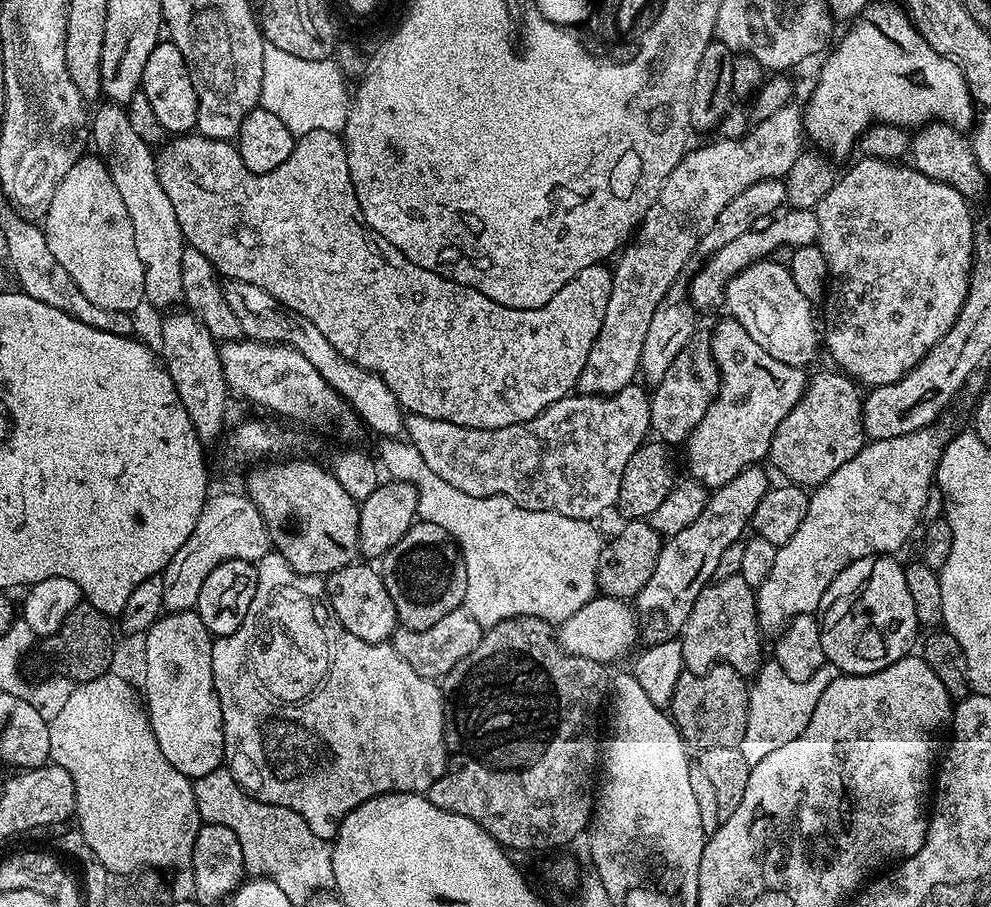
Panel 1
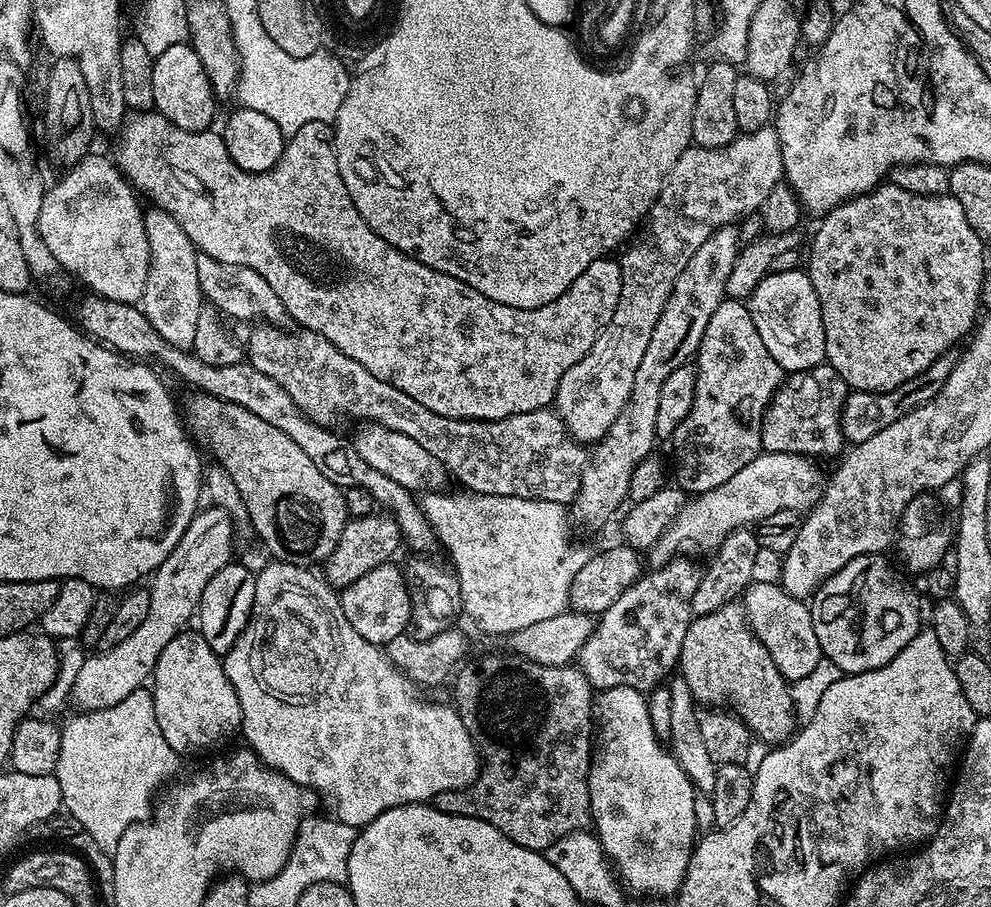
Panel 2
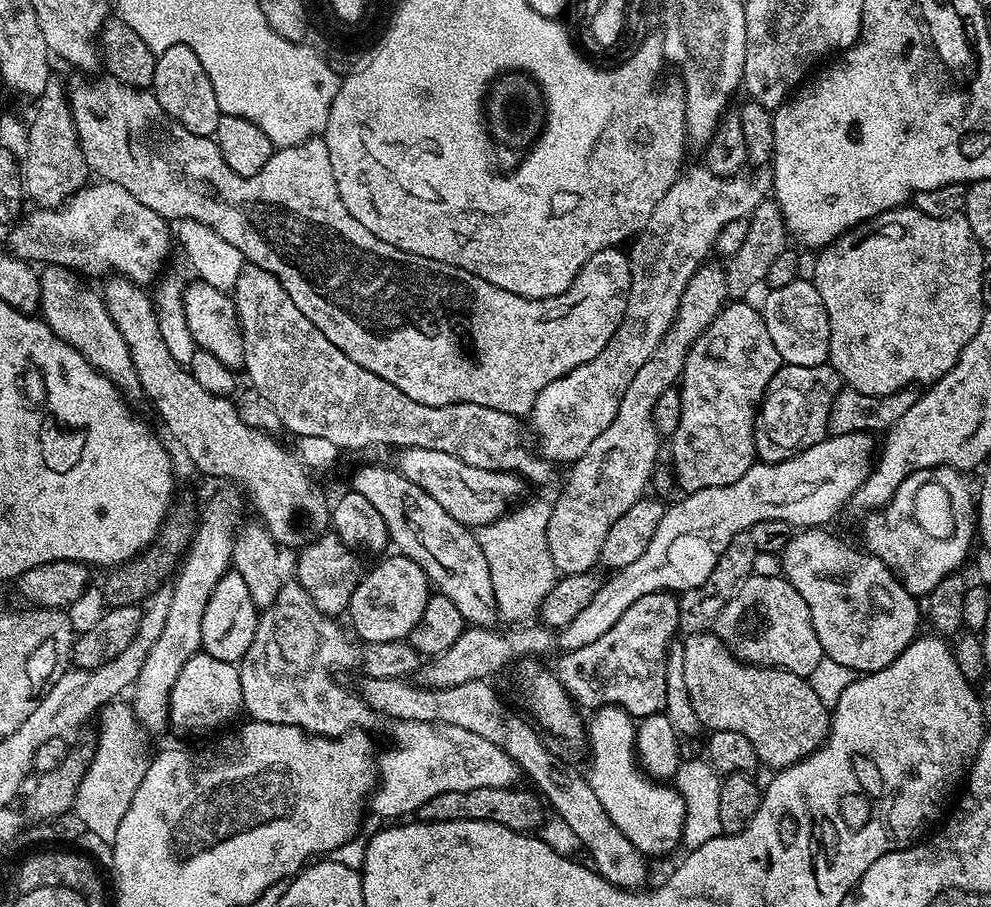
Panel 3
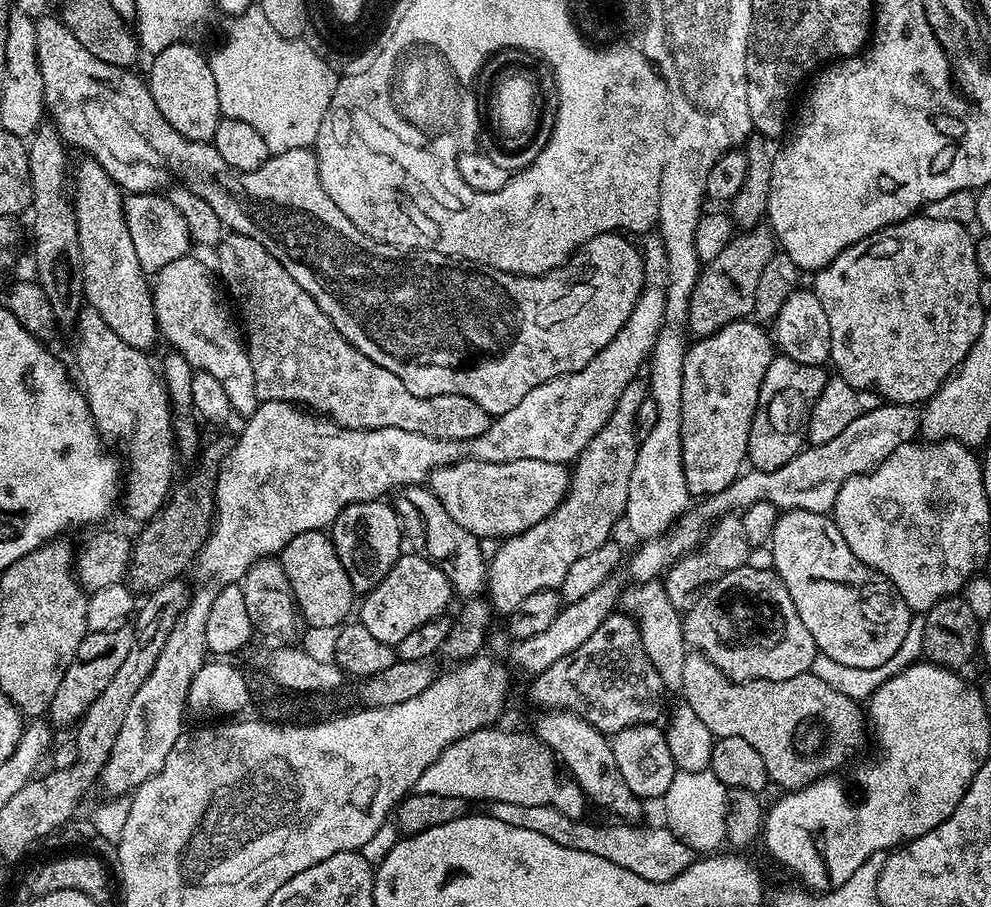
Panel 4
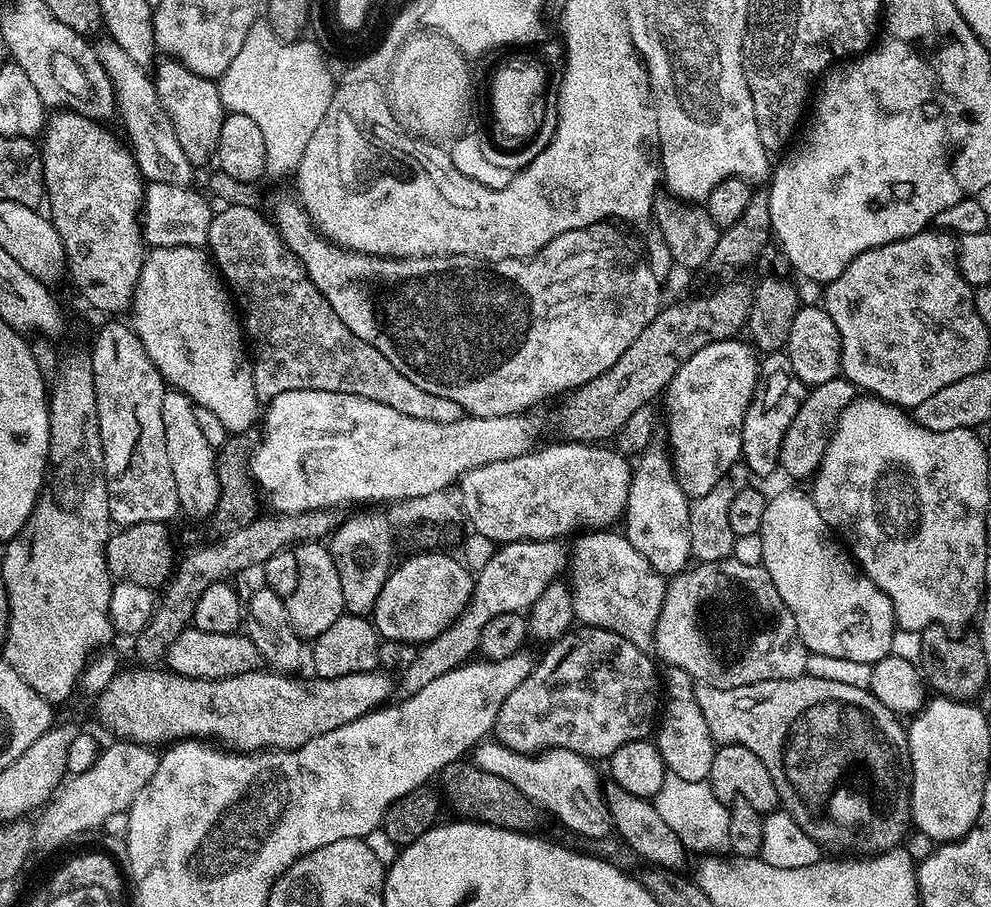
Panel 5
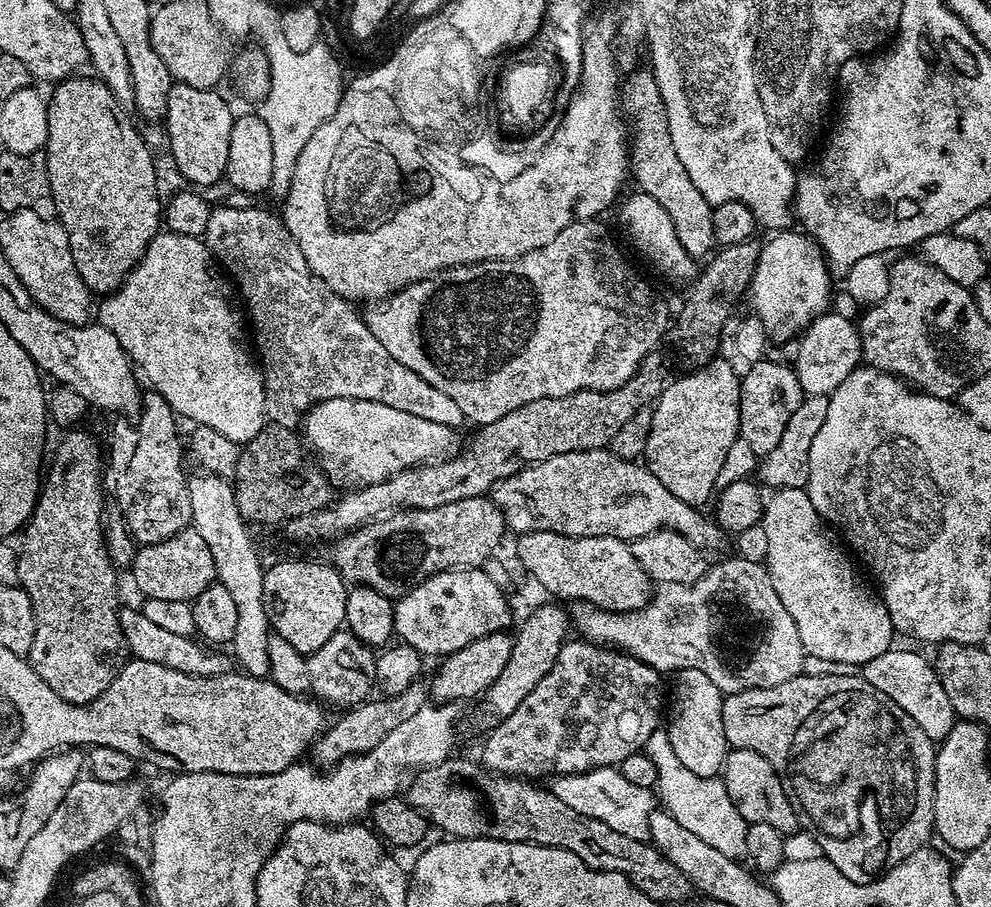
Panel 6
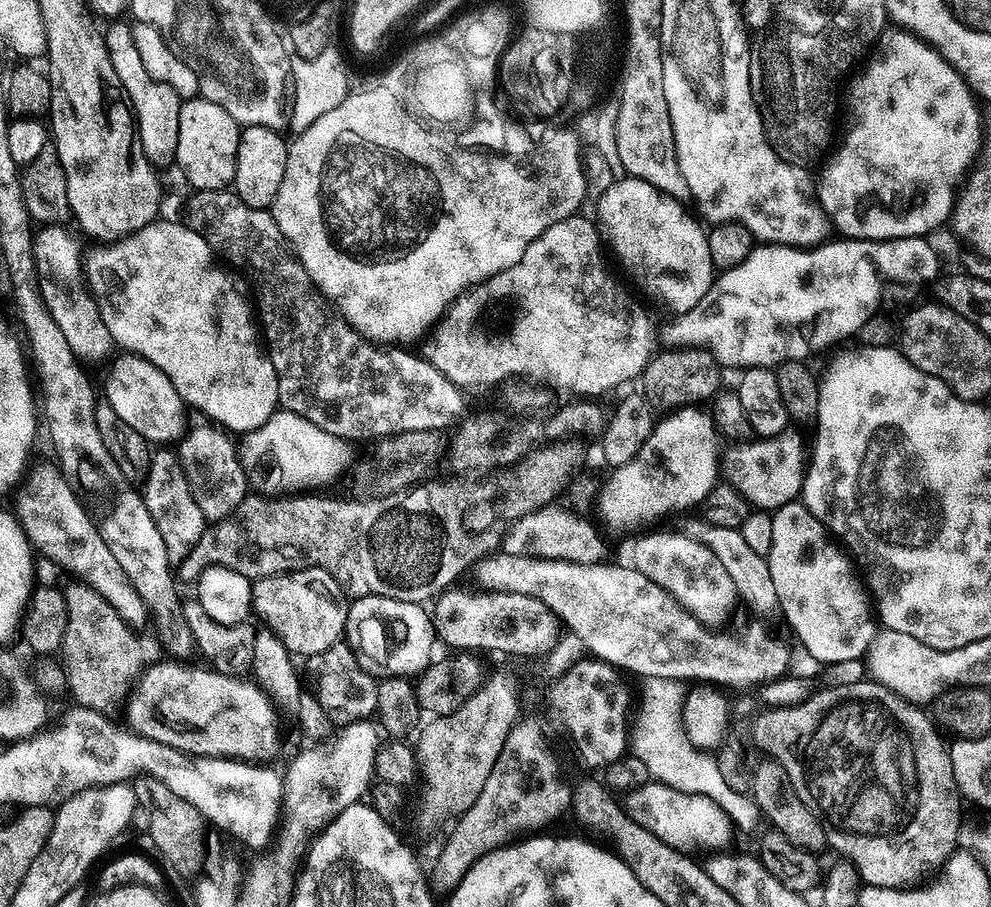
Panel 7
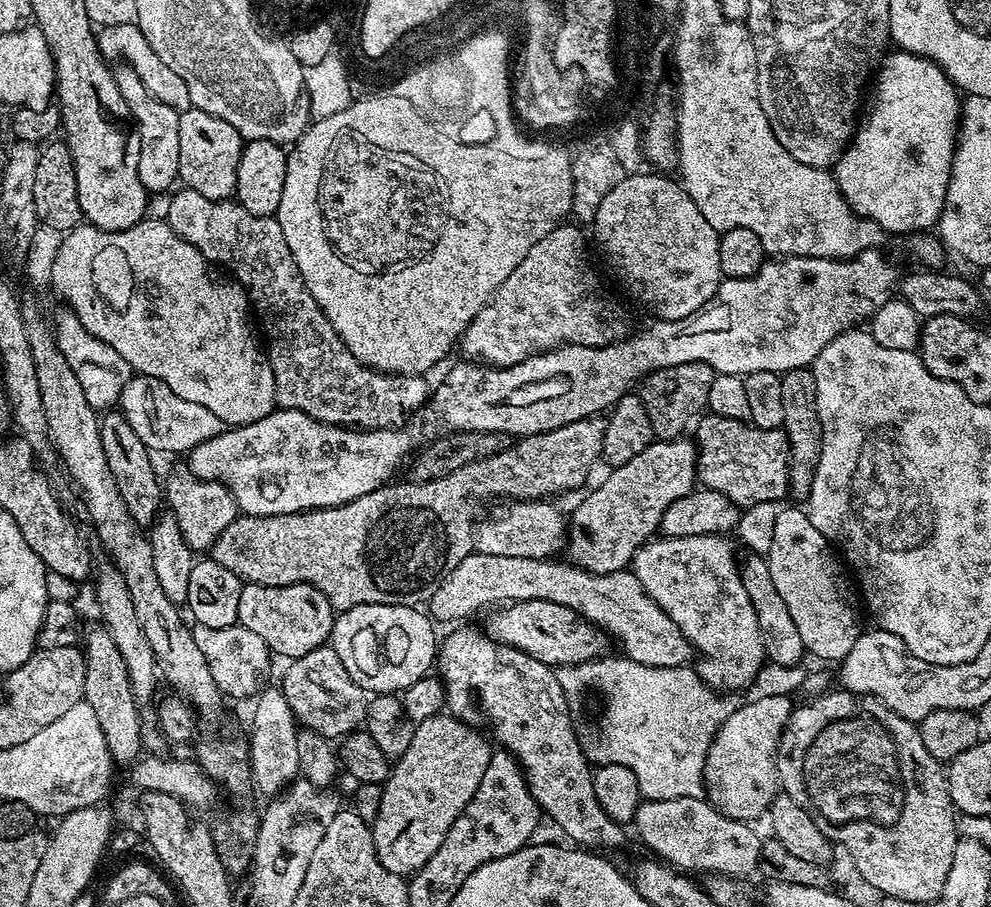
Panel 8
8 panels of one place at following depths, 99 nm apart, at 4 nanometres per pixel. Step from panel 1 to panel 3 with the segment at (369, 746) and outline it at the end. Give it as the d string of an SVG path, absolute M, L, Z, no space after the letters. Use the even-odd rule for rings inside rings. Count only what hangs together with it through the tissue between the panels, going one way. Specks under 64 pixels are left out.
M289 582L282 586L278 598L269 608L259 613L254 630L254 642L250 642L250 650L246 650L238 667L242 678L243 711L253 720L270 722L271 724L289 724L295 728L303 728L313 736L341 736L353 730L364 730L374 719L374 713L367 707L355 691L347 692L332 677L332 668L348 668L358 660L357 649L352 649L348 641L349 633L336 625L331 616L322 614L318 606L306 594L306 590L298 582ZM408 721L397 723L396 728L396 745L388 748L385 752L381 751L378 756L378 783L370 797L370 808L377 812L380 816L396 816L392 818L408 818L418 811L426 802L430 802L430 798L438 798L438 794L446 794L447 792L469 792L475 788L511 788L517 783L518 778L521 779L522 772L517 767L514 760L507 756L493 742L486 741L483 736L471 733L470 730L464 730L462 726L452 726L446 724L430 724L420 723L418 721Z

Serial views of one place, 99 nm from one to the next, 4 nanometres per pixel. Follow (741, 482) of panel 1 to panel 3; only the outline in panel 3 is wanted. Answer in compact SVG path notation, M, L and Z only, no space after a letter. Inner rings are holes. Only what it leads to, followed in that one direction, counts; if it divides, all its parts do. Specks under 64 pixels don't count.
M671 592L646 594L646 598L638 598L638 602L631 604L602 638L590 642L590 646L582 646L582 650L564 652L561 660L554 664L554 671L581 709L620 708L633 718L663 713L668 685L668 649L673 647L675 640L672 639L679 632L679 599Z

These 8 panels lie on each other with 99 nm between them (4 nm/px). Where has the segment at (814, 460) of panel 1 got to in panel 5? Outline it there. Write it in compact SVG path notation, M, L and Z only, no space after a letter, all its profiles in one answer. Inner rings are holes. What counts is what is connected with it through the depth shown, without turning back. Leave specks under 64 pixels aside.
M783 351L773 352L763 357L760 366L760 379L756 393L752 395L750 406L742 422L741 457L748 464L753 477L772 476L780 468L780 451L786 438L786 430L790 430L790 422L794 422L794 414L802 406L806 395L806 385L794 374L794 366Z

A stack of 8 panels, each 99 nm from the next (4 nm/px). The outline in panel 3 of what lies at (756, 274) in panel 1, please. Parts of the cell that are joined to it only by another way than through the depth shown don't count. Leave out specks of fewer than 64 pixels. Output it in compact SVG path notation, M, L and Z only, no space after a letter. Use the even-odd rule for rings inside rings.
M797 278L788 285L778 286L768 292L769 296L762 303L766 330L770 330L770 338L777 348L781 361L794 366L818 366L828 363L830 350L830 322L826 314L826 306L822 306L822 298L815 284L808 278Z

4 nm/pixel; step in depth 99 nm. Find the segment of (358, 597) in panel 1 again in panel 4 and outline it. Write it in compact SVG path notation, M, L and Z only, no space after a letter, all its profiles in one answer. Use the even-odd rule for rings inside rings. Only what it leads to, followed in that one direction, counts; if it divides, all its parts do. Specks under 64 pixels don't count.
M401 555L394 562L390 574L386 574L386 578L382 578L382 582L378 582L378 586L366 593L361 599L364 601L358 604L359 624L366 626L366 630L370 630L370 634L383 644L394 646L402 642L402 638L418 630L418 626L426 626L426 622L445 615L449 611L448 603L454 600L452 584L446 574L442 574L442 570L438 570L438 566L431 564L424 555L412 555L416 556Z

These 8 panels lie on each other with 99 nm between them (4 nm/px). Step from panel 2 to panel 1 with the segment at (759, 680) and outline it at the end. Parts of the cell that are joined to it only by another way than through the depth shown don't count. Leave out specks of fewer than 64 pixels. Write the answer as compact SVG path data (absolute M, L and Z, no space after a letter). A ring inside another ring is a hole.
M740 575L724 580L713 579L698 594L690 610L690 618L686 618L684 630L678 636L682 646L684 668L694 675L702 675L712 665L728 664L741 674L755 673L762 663L760 636L762 637L762 629L756 620L756 589L751 588Z

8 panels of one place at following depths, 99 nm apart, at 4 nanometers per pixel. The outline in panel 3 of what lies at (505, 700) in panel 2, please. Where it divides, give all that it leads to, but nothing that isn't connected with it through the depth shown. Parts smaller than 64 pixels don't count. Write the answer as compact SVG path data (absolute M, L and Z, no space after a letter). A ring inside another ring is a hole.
M520 786L511 788L475 788L469 792L447 792L438 794L438 798L430 798L414 813L417 821L458 822L473 820L474 822L494 822L506 826L515 832L535 833L546 819L545 805L535 791L523 792ZM541 804L541 805L540 805Z

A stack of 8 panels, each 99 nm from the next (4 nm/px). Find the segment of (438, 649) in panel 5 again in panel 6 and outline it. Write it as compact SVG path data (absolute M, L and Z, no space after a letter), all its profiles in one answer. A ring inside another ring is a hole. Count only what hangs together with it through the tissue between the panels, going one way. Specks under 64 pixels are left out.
M423 679L414 681L397 696L369 698L363 704L355 705L343 714L337 715L340 717L325 727L310 749L310 756L313 756L311 759L317 765L320 763L320 766L335 766L348 756L359 756L361 752L368 752L374 746L378 746L378 742L382 742L382 738L390 734L390 730L402 726L402 722L407 722L409 718L414 718L414 714L425 708L429 700L428 685Z

